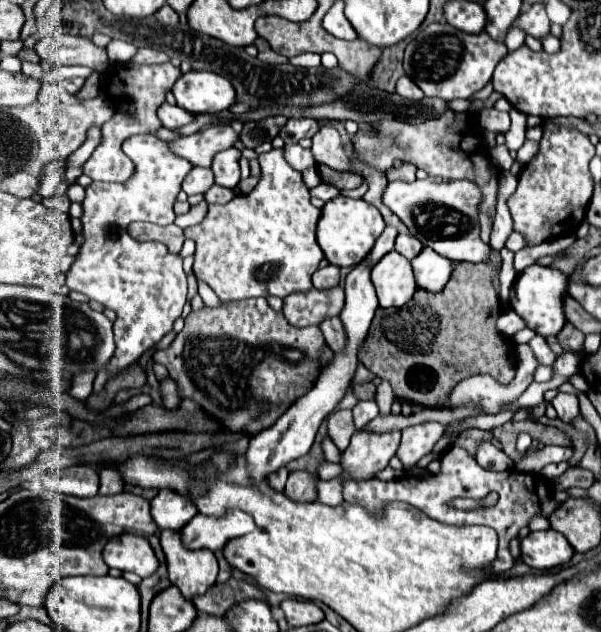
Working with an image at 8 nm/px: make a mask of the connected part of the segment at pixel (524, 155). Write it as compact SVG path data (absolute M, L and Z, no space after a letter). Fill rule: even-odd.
M525 141L525 145L517 151L516 162L527 164L535 153L537 153L537 141Z

